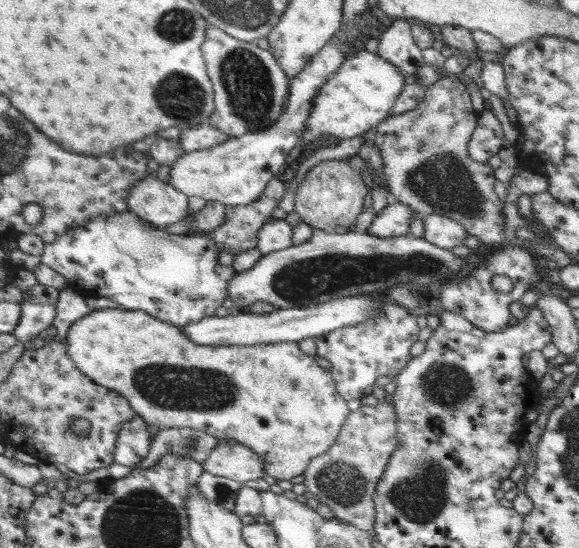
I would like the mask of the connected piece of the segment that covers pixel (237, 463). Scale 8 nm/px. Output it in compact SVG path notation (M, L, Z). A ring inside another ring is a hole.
M238 442L218 446L204 462L204 468L212 474L234 478L242 484L246 480L260 480L268 474L264 458L250 446L242 446Z

